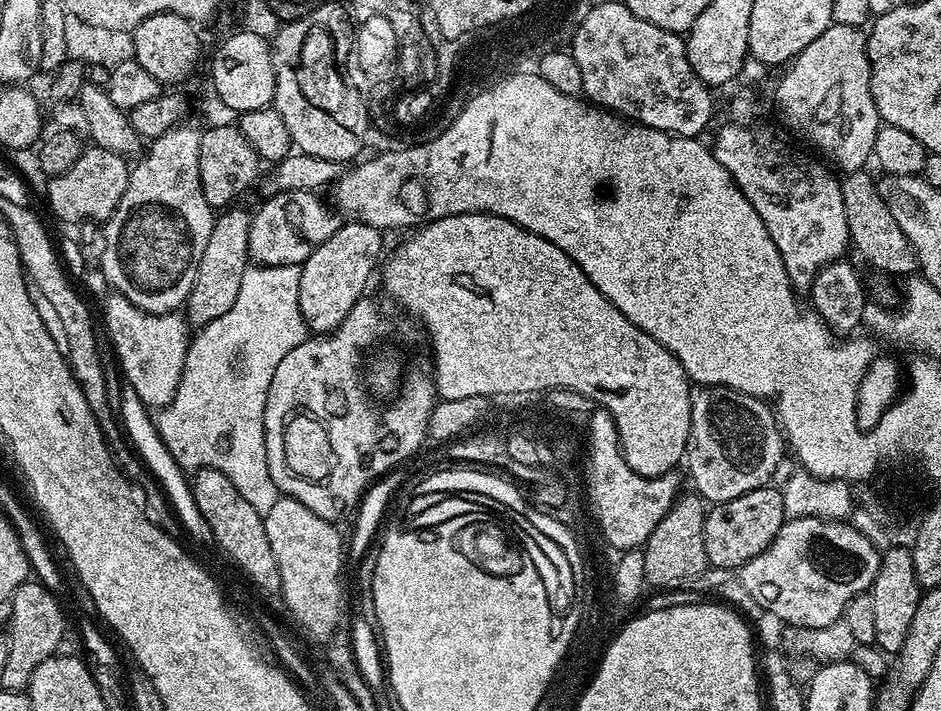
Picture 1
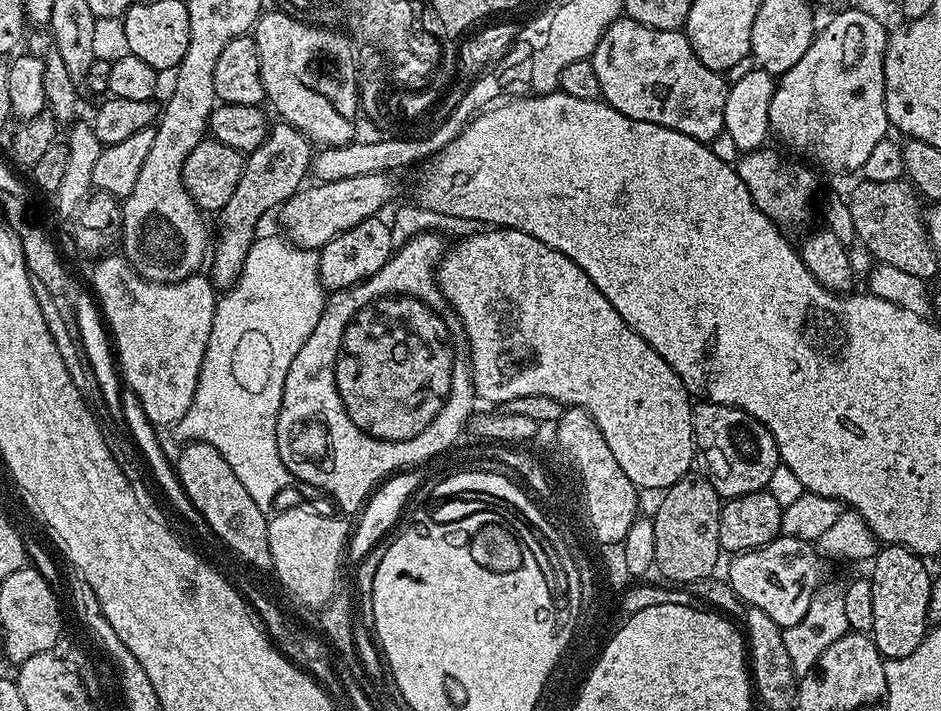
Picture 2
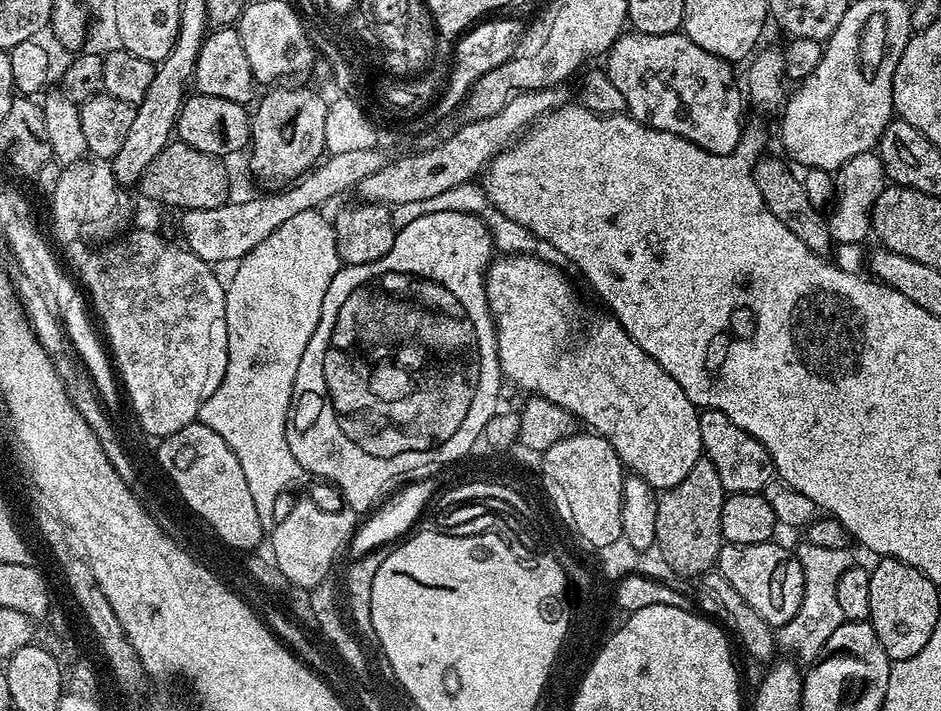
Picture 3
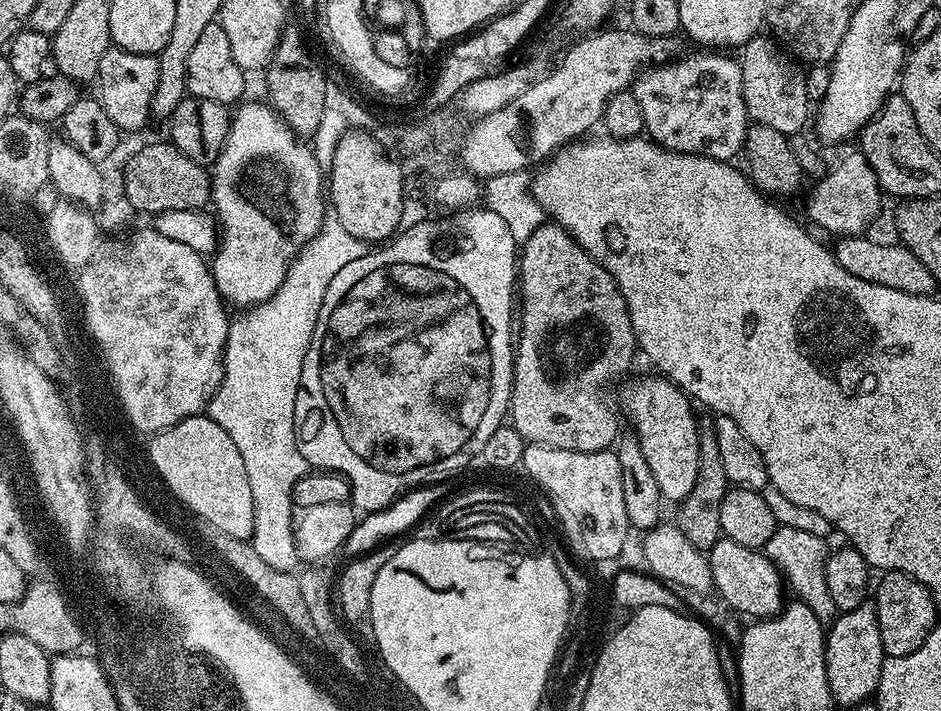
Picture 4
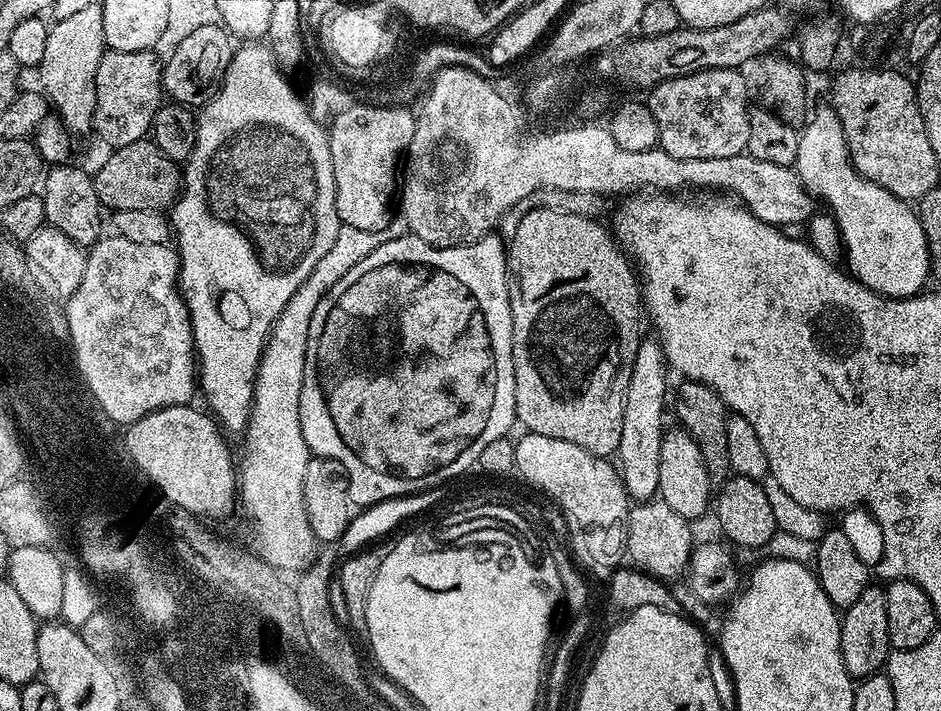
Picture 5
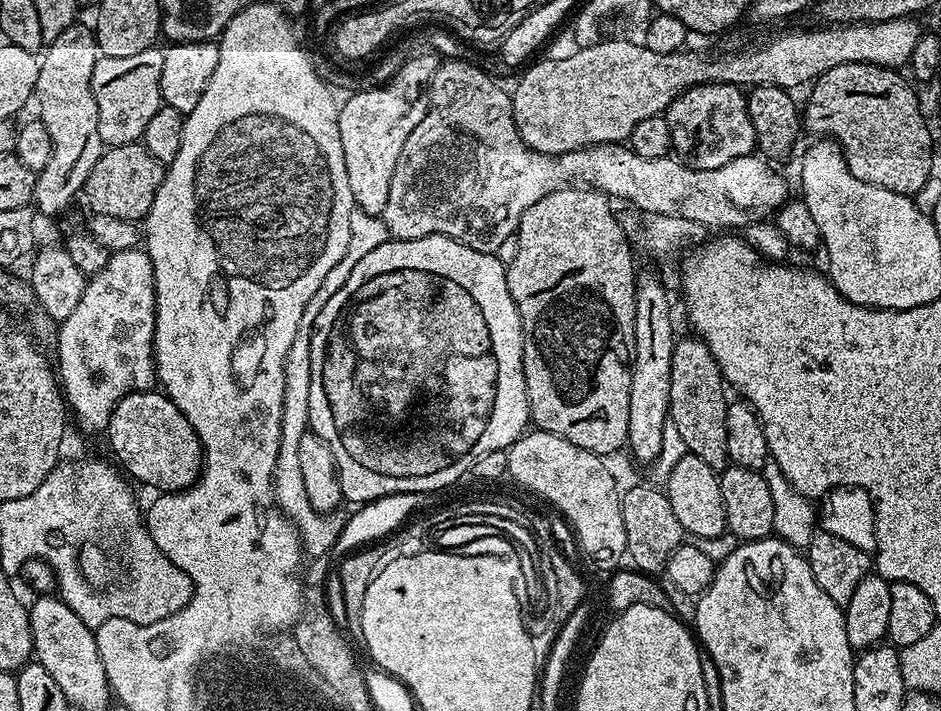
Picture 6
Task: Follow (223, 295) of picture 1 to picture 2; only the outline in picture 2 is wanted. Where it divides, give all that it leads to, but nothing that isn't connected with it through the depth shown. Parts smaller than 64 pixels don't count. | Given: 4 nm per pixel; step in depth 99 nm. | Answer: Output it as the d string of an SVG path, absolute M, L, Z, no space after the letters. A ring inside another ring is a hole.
M276 122L269 127L268 136L254 151L247 153L242 178L238 178L238 187L230 202L218 213L220 237L215 237L210 248L210 279L217 289L227 290L236 283L242 274L246 254L250 246L258 239L256 227L268 211L279 209L281 204L295 194L305 183L309 175L309 165L314 155L313 145L307 136L302 135L294 126Z

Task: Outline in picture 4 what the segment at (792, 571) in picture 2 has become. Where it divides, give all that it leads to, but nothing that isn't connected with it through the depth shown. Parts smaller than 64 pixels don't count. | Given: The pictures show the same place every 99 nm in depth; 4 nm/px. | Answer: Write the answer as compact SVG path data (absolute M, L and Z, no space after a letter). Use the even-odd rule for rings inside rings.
M722 538L713 548L707 549L706 555L715 595L723 603L730 605L744 618L771 618L780 615L786 604L786 584L779 568L768 560L763 551L738 546L738 542Z

